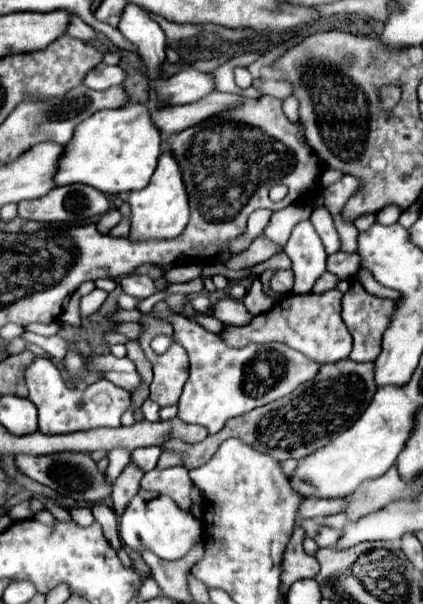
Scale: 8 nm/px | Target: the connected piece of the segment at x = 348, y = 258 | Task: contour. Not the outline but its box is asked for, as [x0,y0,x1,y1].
[326,251,360,280]

